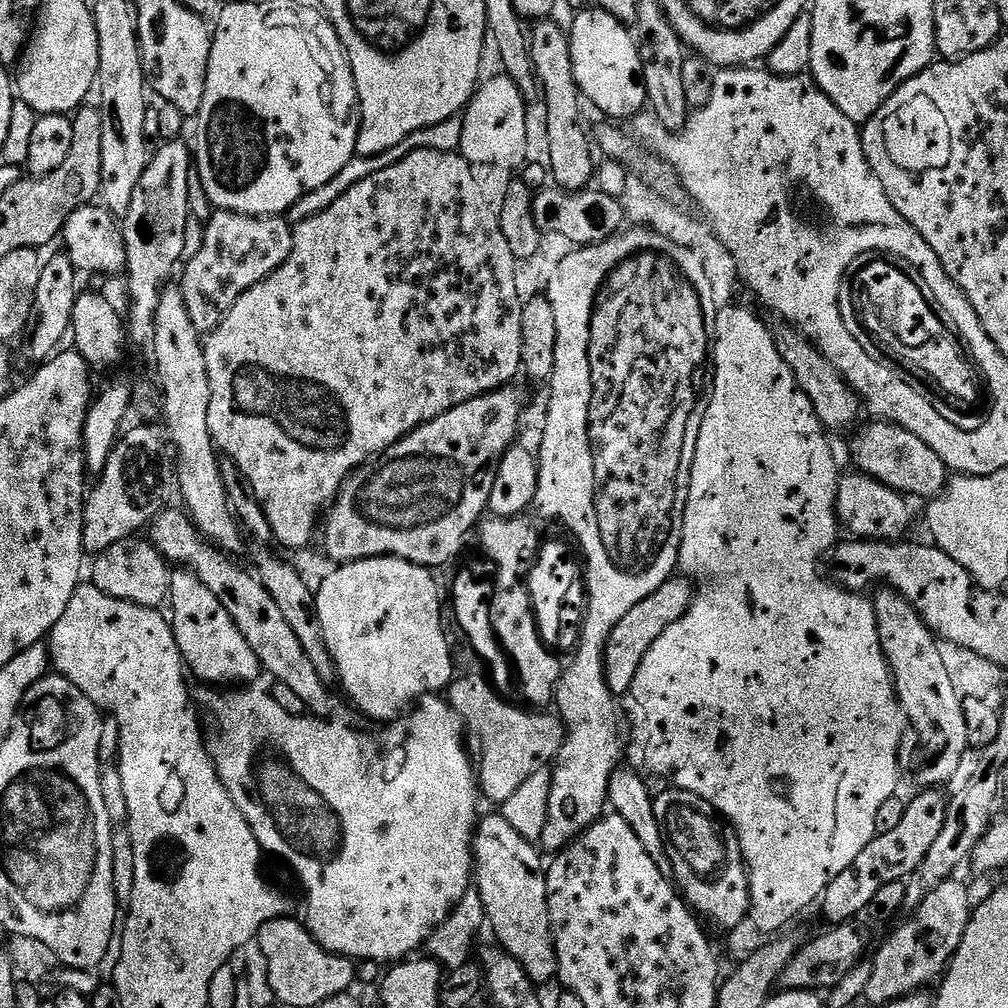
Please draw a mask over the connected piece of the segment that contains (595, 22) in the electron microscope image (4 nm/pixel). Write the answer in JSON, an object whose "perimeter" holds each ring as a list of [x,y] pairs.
{"perimeter":[[[585,7],[576,13],[576,21],[570,31],[574,78],[580,87],[581,97],[613,121],[622,122],[627,116],[645,111],[648,95],[644,85],[644,64],[640,61],[640,45],[629,25],[620,23],[614,14],[606,14],[601,8]]]}

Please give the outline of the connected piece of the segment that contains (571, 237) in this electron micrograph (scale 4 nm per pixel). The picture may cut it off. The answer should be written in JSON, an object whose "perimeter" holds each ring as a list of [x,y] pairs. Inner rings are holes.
{"perimeter":[[[587,188],[583,192],[566,192],[563,189],[541,189],[534,199],[534,220],[538,228],[548,234],[558,234],[575,247],[592,247],[601,244],[623,231],[628,224],[625,212],[617,197]]]}

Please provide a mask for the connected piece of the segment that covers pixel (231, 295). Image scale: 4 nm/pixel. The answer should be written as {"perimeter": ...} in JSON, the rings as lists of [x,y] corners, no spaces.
{"perimeter":[[[213,211],[204,229],[202,250],[183,265],[184,277],[178,281],[180,293],[186,298],[186,310],[190,310],[190,322],[201,334],[212,333],[246,290],[258,286],[284,265],[292,253],[293,231],[293,225],[284,218]]]}

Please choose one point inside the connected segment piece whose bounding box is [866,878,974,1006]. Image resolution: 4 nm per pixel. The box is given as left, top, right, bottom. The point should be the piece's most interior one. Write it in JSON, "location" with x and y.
{"location":[916,953]}

